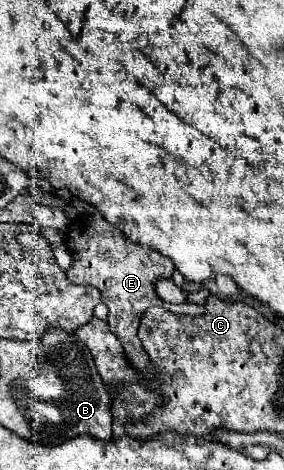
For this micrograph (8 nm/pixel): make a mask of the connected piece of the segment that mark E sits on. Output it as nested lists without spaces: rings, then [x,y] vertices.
[[[99,211],[79,215],[71,223],[65,243],[73,257],[71,267],[65,271],[67,279],[73,281],[75,285],[93,285],[101,291],[103,303],[109,307],[107,323],[111,327],[111,333],[115,333],[115,337],[121,341],[125,355],[135,369],[145,373],[151,369],[149,357],[145,355],[137,337],[139,319],[145,313],[145,309],[149,309],[151,305],[165,305],[173,313],[185,313],[191,317],[203,313],[203,305],[193,305],[193,303],[173,305],[173,303],[161,301],[155,293],[155,283],[159,279],[172,276],[175,267],[171,259],[159,255],[153,249],[131,243],[129,239],[121,235],[121,231],[117,231],[117,227],[107,223]]]

